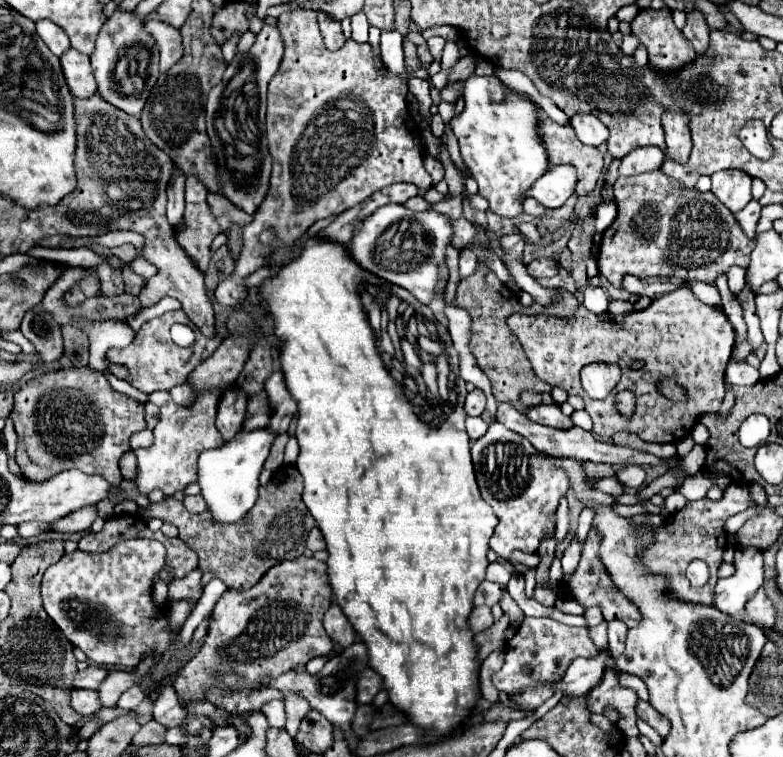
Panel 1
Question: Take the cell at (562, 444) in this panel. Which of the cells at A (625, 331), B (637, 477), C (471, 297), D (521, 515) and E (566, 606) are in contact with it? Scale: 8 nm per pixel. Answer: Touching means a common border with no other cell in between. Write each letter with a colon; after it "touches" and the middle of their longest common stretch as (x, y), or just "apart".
A: touches (600, 437)
B: touches (630, 464)
C: touches (511, 404)
D: touches (525, 438)
E: apart

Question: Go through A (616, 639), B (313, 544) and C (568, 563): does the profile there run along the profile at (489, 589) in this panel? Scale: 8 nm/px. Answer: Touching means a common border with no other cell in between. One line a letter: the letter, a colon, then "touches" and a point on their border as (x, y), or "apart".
A: apart
B: apart
C: apart

